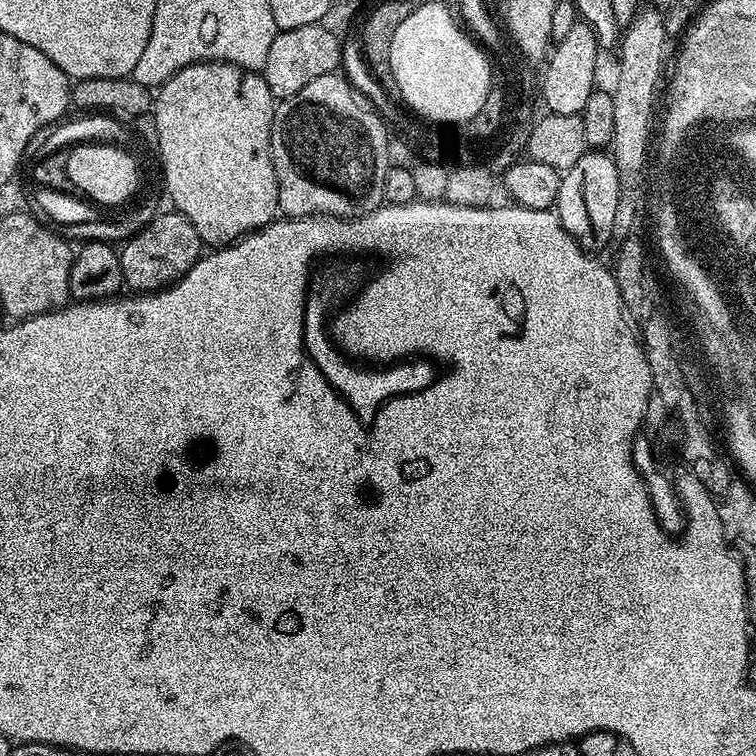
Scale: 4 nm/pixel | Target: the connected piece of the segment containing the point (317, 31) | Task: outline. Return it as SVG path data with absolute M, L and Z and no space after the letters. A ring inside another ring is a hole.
M323 23L310 26L298 26L277 31L274 42L270 42L270 50L266 54L266 62L262 75L266 86L270 86L270 94L277 101L298 94L302 86L314 82L314 78L331 76L340 64L340 40L324 28Z

